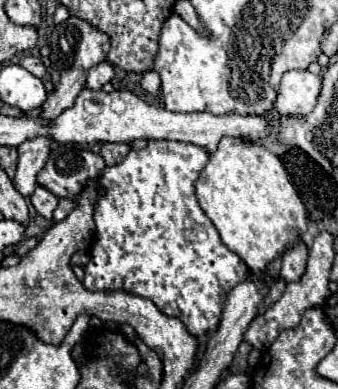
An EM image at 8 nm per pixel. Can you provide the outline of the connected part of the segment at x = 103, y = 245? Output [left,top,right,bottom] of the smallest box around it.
[84,140,250,335]

